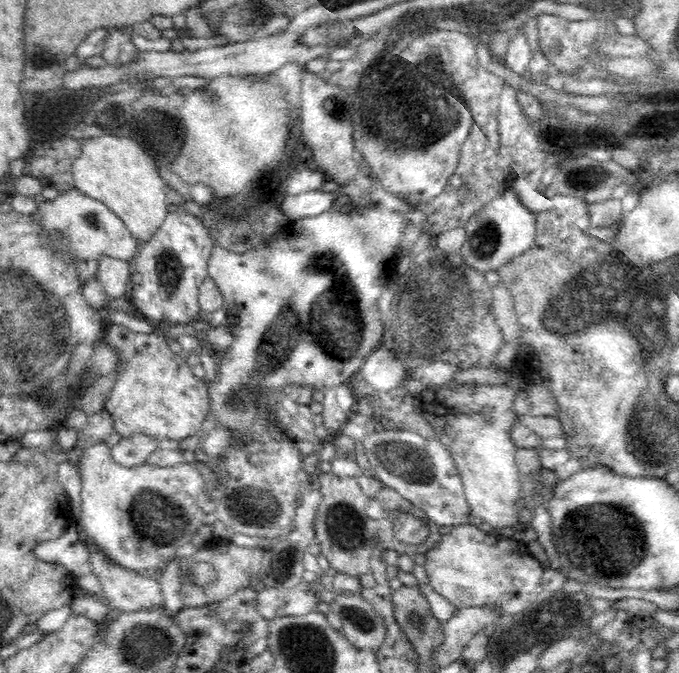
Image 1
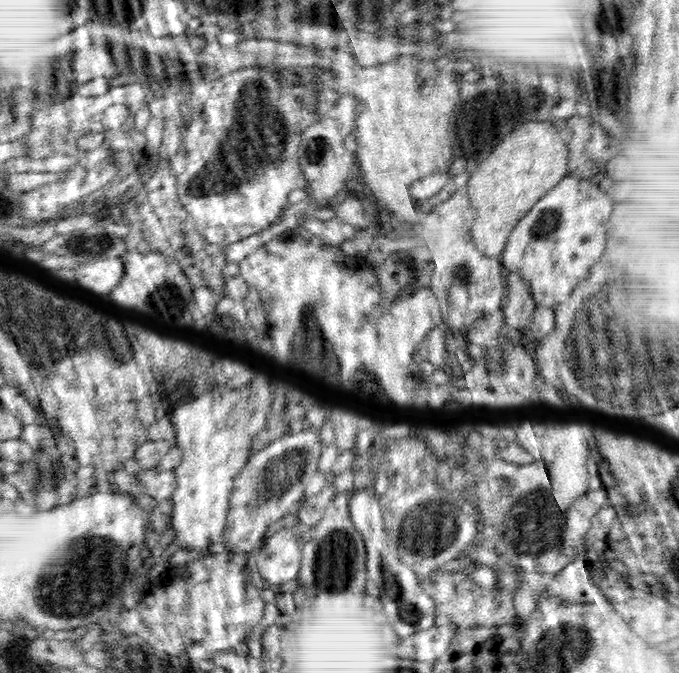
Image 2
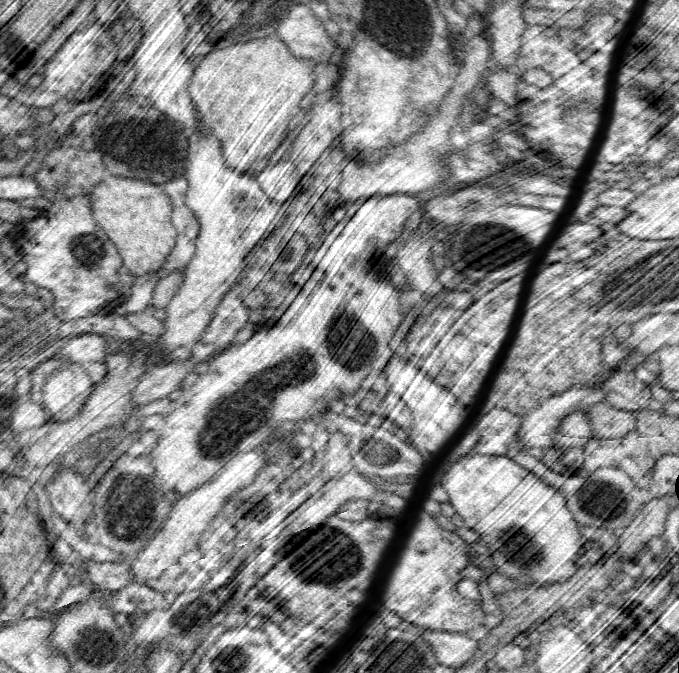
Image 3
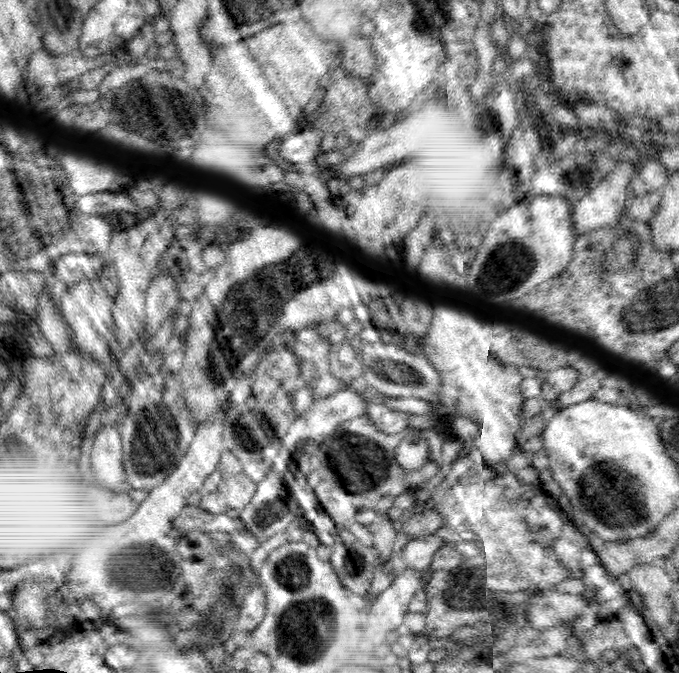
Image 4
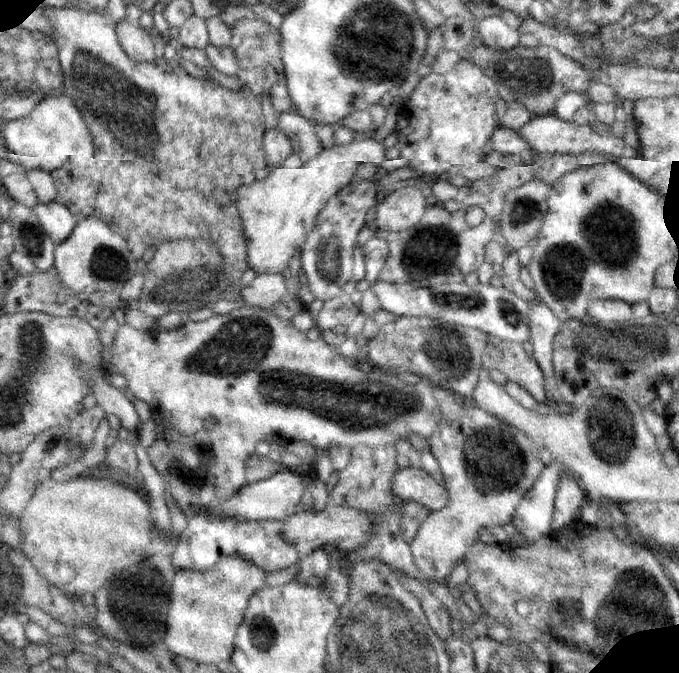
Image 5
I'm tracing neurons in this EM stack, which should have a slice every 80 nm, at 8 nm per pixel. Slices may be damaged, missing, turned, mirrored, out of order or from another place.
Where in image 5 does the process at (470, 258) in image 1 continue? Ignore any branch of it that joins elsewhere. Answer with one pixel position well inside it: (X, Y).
(91, 258)

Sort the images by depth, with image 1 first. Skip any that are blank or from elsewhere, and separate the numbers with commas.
1, 2, 5, 4, 3

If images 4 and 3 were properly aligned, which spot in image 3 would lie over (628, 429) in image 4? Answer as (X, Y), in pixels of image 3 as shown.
(538, 492)

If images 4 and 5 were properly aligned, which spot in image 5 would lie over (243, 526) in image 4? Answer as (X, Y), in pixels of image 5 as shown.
(537, 341)

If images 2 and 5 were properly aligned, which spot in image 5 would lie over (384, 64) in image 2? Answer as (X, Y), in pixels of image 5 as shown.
(34, 542)

